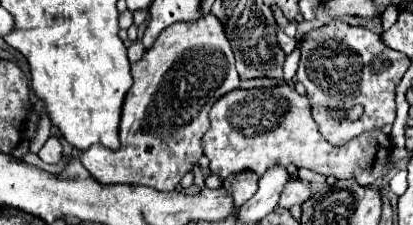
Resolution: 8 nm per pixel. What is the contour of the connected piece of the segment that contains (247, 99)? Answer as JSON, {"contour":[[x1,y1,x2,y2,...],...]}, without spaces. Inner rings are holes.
{"contour":[[287,83,267,89,235,89,211,107,209,119,211,127,203,135,203,155,209,159,209,171,219,179,241,171,253,171,261,177,271,167,295,165,337,179,355,177,359,185,371,185,395,167,389,159,393,141,379,129,365,131,339,147,323,139,313,119,311,101]]}

